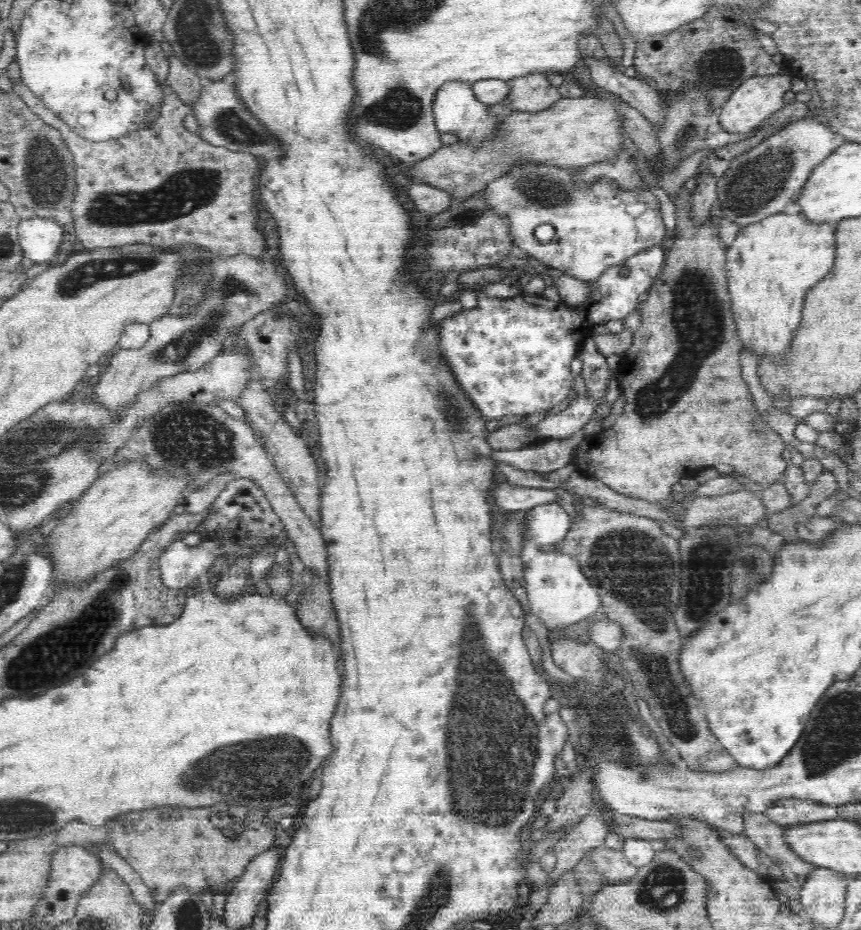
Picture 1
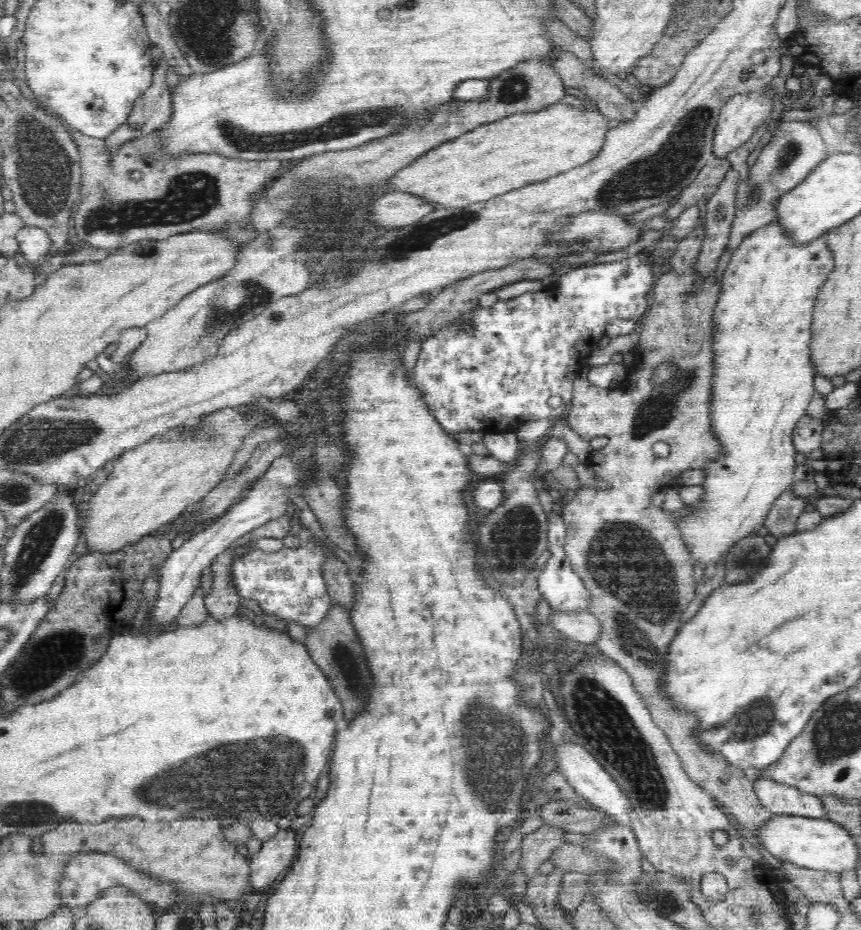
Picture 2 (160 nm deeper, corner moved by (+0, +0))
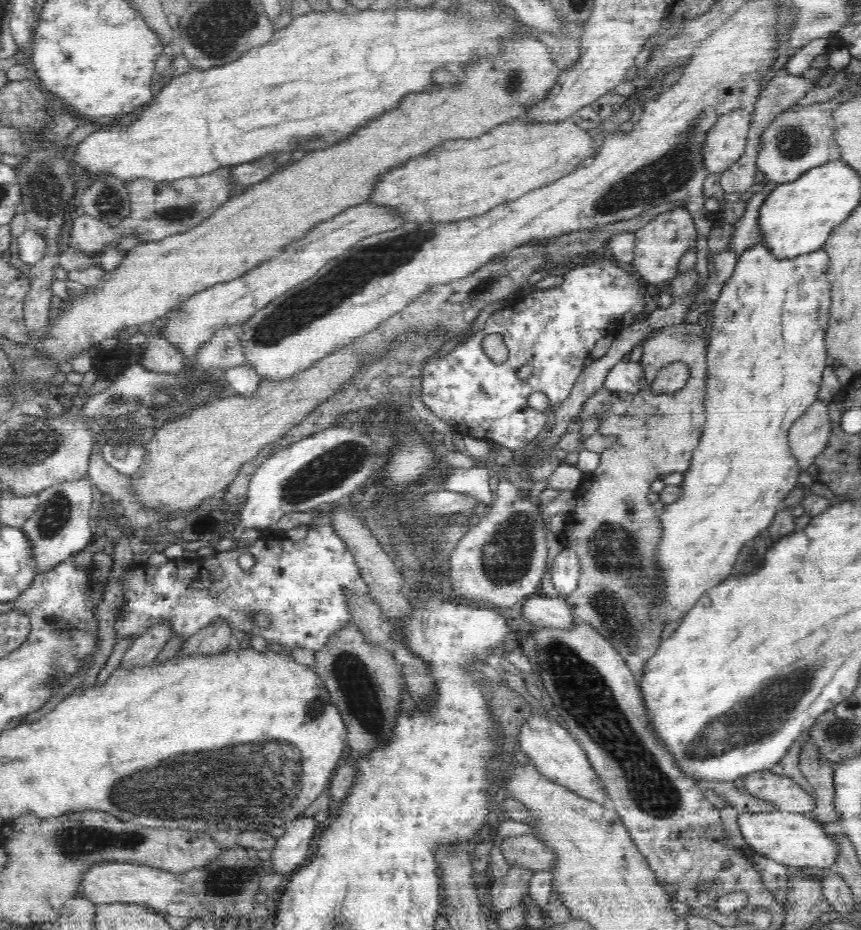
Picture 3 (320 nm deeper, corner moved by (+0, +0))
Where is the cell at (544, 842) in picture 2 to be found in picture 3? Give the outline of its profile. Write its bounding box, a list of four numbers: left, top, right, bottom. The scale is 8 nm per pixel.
[489,866,534,914]

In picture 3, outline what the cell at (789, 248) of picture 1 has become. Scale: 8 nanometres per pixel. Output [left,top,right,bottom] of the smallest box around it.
[654,241,832,622]

